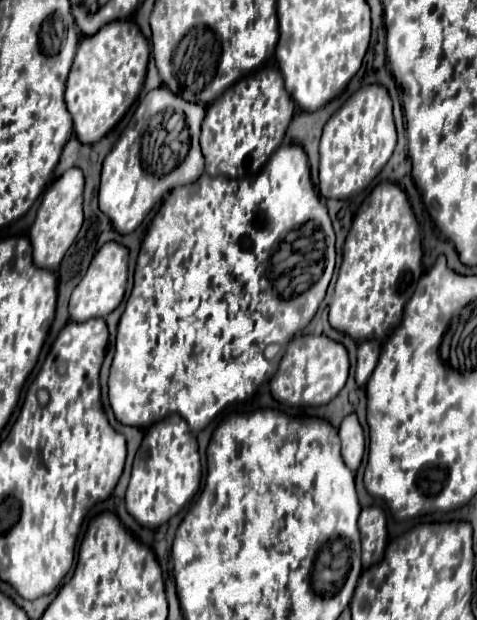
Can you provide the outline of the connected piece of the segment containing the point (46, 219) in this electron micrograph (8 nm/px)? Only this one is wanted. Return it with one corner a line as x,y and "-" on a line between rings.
71,167
57,181
53,181
43,193
35,223
31,225
29,233
33,263
37,267
47,267
49,271
57,271
63,255
75,241
81,225
83,225
83,173
81,169

